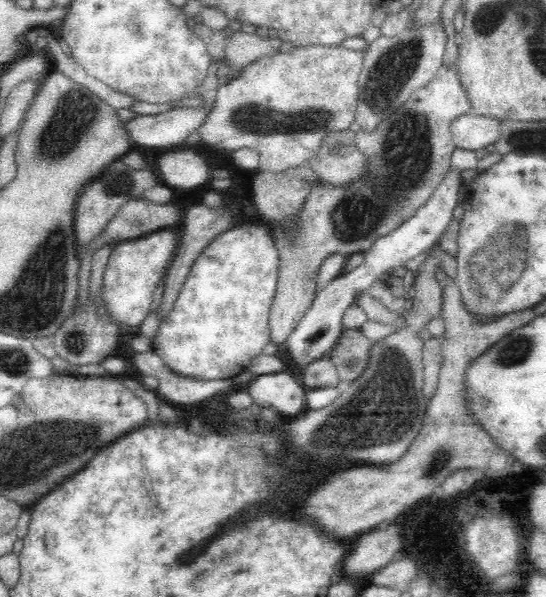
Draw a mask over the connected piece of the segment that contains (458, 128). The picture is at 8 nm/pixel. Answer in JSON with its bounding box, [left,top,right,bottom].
[450,112,505,152]

